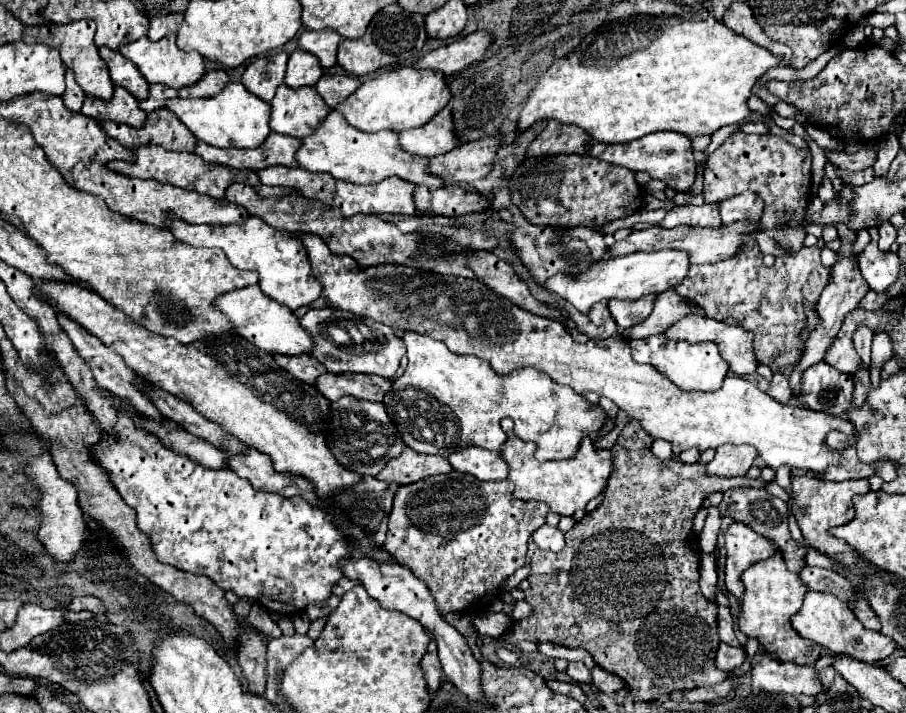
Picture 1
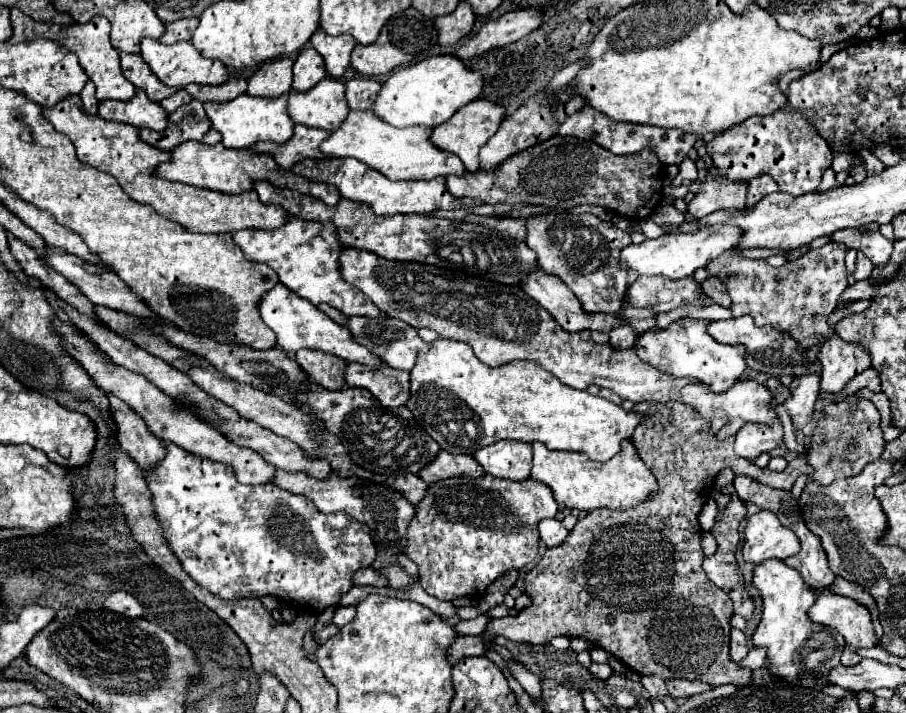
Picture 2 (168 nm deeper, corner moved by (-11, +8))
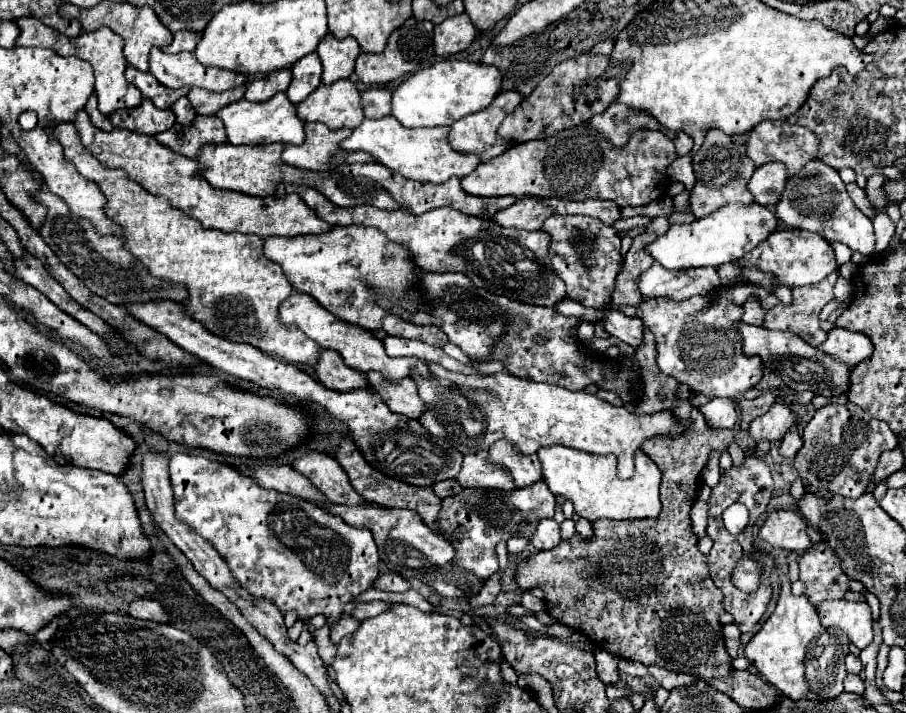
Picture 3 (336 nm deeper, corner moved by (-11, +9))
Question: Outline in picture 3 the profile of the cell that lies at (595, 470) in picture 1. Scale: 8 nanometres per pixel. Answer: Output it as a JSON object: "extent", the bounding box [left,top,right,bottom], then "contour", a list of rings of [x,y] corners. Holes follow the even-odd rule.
{"extent":[538,447,660,521],"contour":[[[544,447],[538,451],[542,463],[542,475],[546,485],[554,495],[562,495],[564,499],[572,501],[574,511],[588,519],[596,521],[602,517],[608,519],[644,519],[656,517],[660,513],[660,469],[654,461],[640,449],[636,451],[634,463],[636,473],[630,479],[620,479],[616,475],[618,461],[612,455],[590,455],[586,451],[576,451],[570,447]]]}

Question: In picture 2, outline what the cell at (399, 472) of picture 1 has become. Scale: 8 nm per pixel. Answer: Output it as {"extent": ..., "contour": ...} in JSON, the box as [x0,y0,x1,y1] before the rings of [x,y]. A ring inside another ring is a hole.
{"extent":[420,452,484,484],"contour":[[[440,452],[436,456],[436,462],[432,462],[432,466],[426,466],[424,470],[420,470],[420,478],[424,478],[424,482],[434,484],[438,480],[446,480],[446,478],[480,478],[484,476],[484,468],[468,454],[450,454],[450,452]]]}

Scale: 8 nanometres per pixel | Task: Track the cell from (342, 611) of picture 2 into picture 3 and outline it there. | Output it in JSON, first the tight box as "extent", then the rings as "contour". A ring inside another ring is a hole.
{"extent":[350,601,390,621],"contour":[[[370,601],[370,603],[360,603],[350,615],[354,617],[354,619],[358,619],[358,621],[362,621],[364,617],[372,617],[372,615],[378,615],[378,613],[382,613],[386,607],[388,607],[390,603],[386,603],[386,601]]]}

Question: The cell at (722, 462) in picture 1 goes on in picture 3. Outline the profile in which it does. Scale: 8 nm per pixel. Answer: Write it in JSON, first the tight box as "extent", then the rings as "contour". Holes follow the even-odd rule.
{"extent":[748,403,794,441],"contour":[[[774,403],[774,407],[762,415],[762,417],[756,417],[750,427],[748,427],[748,435],[752,441],[778,441],[786,435],[786,431],[794,425],[794,413],[786,407],[786,405],[780,405],[780,403]]]}

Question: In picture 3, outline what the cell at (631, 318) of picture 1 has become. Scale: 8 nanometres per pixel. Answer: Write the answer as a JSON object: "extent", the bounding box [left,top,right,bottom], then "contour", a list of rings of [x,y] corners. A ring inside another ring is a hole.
{"extent":[638,265,720,301],"contour":[[[652,265],[640,275],[638,289],[642,297],[668,297],[672,301],[686,301],[696,295],[706,297],[720,287],[720,277],[714,267],[684,269],[680,273],[668,271],[662,265]]]}

